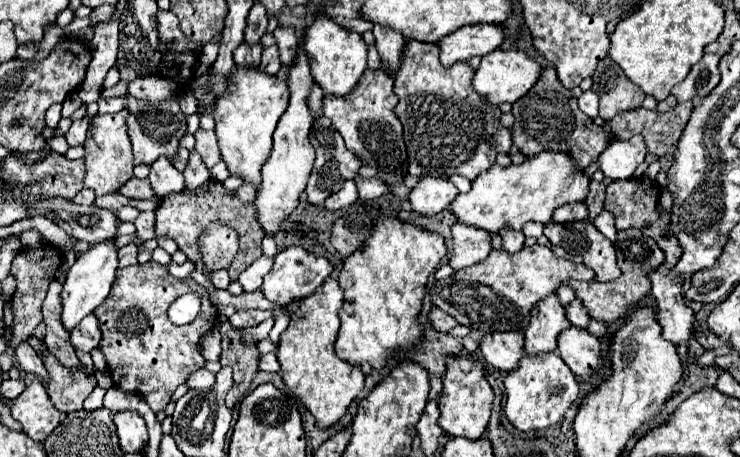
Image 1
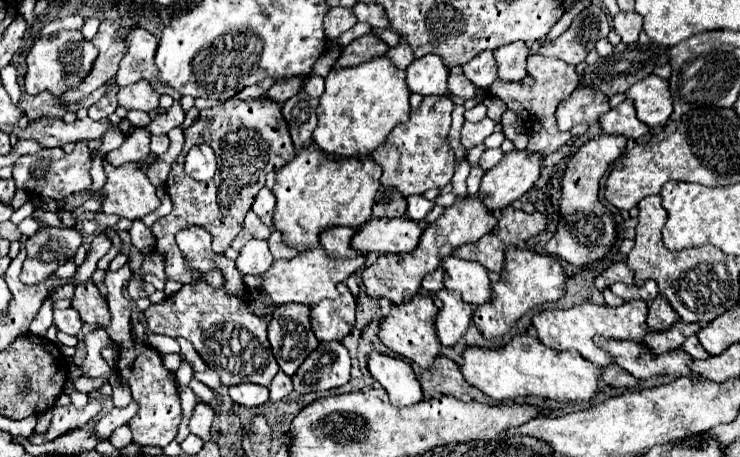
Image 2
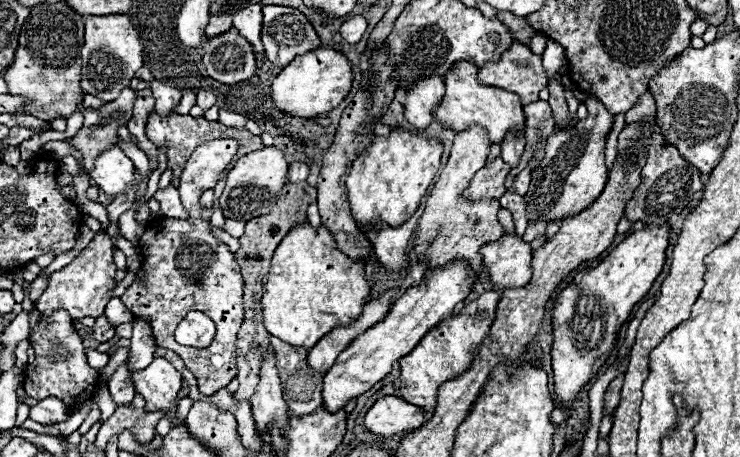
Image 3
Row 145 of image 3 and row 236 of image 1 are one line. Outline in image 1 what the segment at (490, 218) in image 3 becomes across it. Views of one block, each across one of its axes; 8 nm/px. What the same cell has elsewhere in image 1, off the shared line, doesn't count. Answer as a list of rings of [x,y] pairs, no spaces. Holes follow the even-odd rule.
[[[454,224],[452,226],[452,256],[448,264],[454,270],[462,270],[468,266],[474,266],[490,254],[490,234],[474,228],[474,226],[464,226],[464,224]]]

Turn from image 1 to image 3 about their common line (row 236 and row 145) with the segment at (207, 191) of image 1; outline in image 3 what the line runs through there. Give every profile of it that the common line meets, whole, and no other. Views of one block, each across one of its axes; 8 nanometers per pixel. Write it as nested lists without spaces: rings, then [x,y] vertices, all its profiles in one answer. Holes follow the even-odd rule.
[[[152,112],[146,120],[146,136],[156,144],[156,146],[168,146],[168,166],[174,170],[174,176],[180,176],[188,156],[194,152],[196,146],[204,144],[206,140],[212,140],[212,138],[234,138],[238,142],[238,151],[234,157],[233,162],[236,162],[239,158],[248,154],[248,152],[254,152],[254,150],[260,150],[264,148],[262,142],[260,142],[260,136],[254,136],[250,134],[246,128],[230,128],[230,126],[224,126],[220,122],[208,122],[204,118],[192,118],[192,116],[178,116],[178,114],[168,114],[168,116],[160,116],[158,112]]]

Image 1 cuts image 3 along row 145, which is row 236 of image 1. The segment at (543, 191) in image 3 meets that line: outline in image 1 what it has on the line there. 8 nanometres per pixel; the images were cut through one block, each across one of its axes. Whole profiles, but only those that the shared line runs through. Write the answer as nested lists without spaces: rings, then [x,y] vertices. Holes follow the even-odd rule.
[[[548,222],[544,234],[552,244],[562,246],[572,254],[580,254],[584,258],[584,266],[594,270],[598,282],[610,282],[620,276],[612,242],[602,232],[598,232],[592,222]]]

